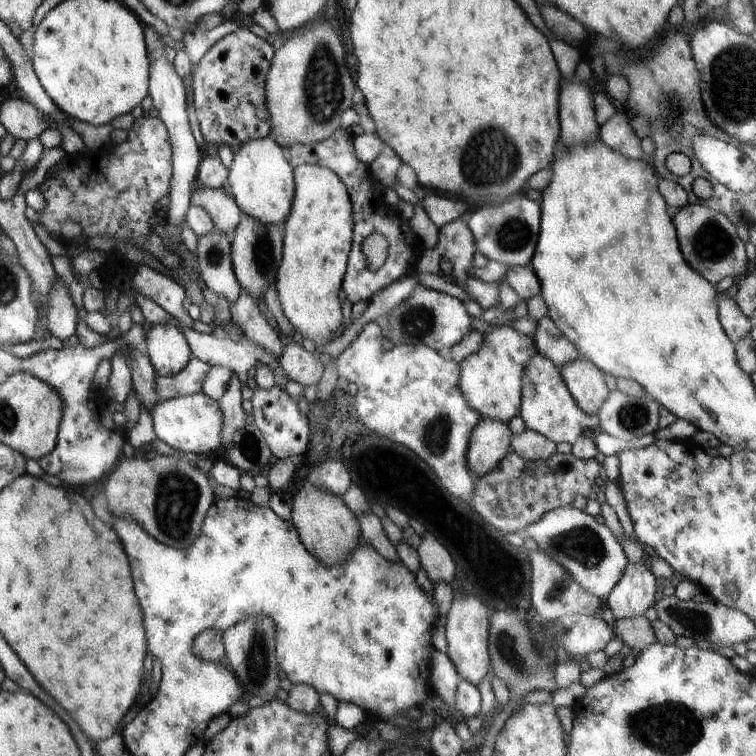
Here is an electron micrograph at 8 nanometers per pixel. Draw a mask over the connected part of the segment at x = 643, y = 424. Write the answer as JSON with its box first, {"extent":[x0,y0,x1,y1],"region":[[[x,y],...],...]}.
{"extent":[596,391,660,440],"region":[[[612,391],[596,416],[599,426],[618,440],[634,440],[658,430],[660,403],[650,396],[629,397]]]}

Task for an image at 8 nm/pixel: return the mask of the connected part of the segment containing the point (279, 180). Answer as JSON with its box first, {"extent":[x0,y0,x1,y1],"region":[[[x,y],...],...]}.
{"extent":[229,136,295,226],"region":[[[270,136],[241,145],[229,170],[229,191],[243,215],[266,226],[283,226],[295,195],[293,168],[290,165],[284,158],[282,147]]]}

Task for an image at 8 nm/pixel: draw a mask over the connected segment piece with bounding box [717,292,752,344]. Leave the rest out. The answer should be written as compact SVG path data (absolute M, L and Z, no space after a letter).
M725 293L719 296L718 312L719 321L726 336L734 343L740 342L752 328L752 322L744 316L744 313L736 306L734 299L726 298Z

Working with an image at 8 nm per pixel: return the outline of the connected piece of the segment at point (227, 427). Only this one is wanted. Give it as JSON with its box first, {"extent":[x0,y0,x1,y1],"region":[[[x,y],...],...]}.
{"extent":[218,372,248,449],"region":[[[233,372],[228,383],[227,391],[218,401],[223,414],[223,433],[221,434],[221,446],[227,449],[232,442],[235,432],[242,428],[248,420],[242,409],[241,385],[238,376]]]}

